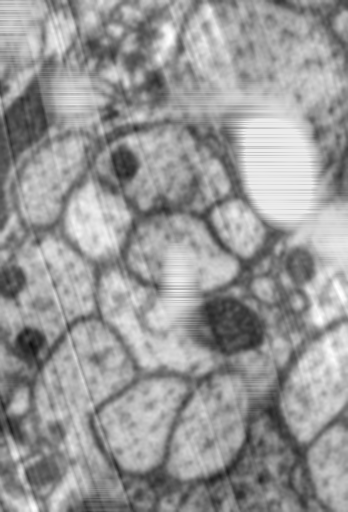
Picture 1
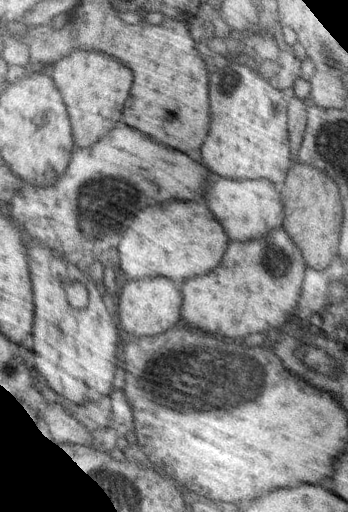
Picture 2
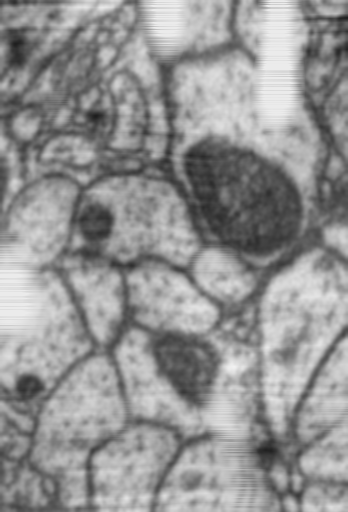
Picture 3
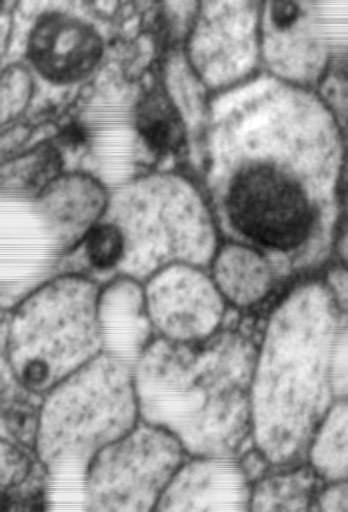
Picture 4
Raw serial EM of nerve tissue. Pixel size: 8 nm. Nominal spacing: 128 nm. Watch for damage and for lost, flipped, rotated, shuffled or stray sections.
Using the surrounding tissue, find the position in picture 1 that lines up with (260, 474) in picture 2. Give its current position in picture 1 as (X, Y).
(294, 42)

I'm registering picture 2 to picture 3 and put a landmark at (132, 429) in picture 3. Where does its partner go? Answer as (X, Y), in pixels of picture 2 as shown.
(114, 111)

